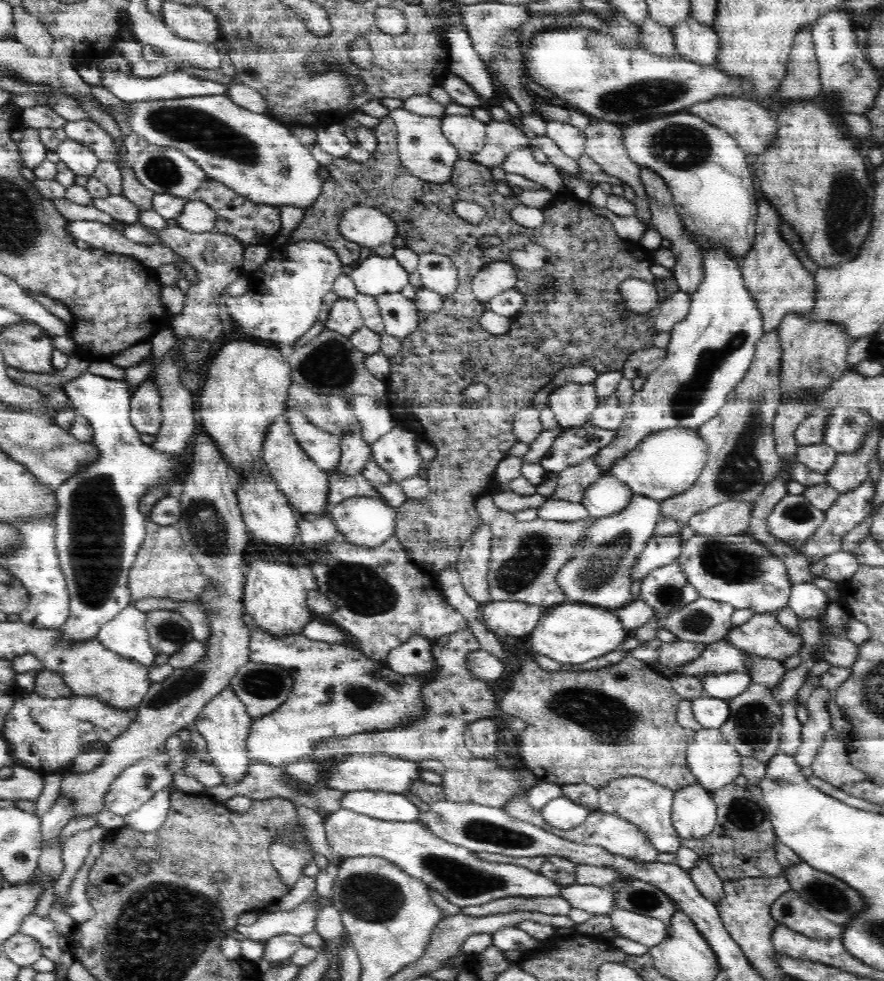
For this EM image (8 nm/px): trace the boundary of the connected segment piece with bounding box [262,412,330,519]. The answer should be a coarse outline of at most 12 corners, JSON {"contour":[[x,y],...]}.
{"contour":[[274,419],[262,461],[298,514],[325,516],[329,473]]}

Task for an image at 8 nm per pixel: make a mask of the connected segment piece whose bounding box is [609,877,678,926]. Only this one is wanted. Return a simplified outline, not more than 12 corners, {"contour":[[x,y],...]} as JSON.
{"contour":[[638,879],[614,880],[618,907],[671,925],[678,909],[665,892]]}

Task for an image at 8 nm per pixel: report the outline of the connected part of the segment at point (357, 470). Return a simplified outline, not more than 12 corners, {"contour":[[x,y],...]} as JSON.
{"contour":[[358,433],[340,438],[338,473],[361,475],[373,447]]}

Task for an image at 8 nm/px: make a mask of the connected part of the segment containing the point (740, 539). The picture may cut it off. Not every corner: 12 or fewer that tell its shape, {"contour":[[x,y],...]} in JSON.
{"contour":[[748,533],[694,535],[675,563],[700,597],[788,607],[786,565]]}

